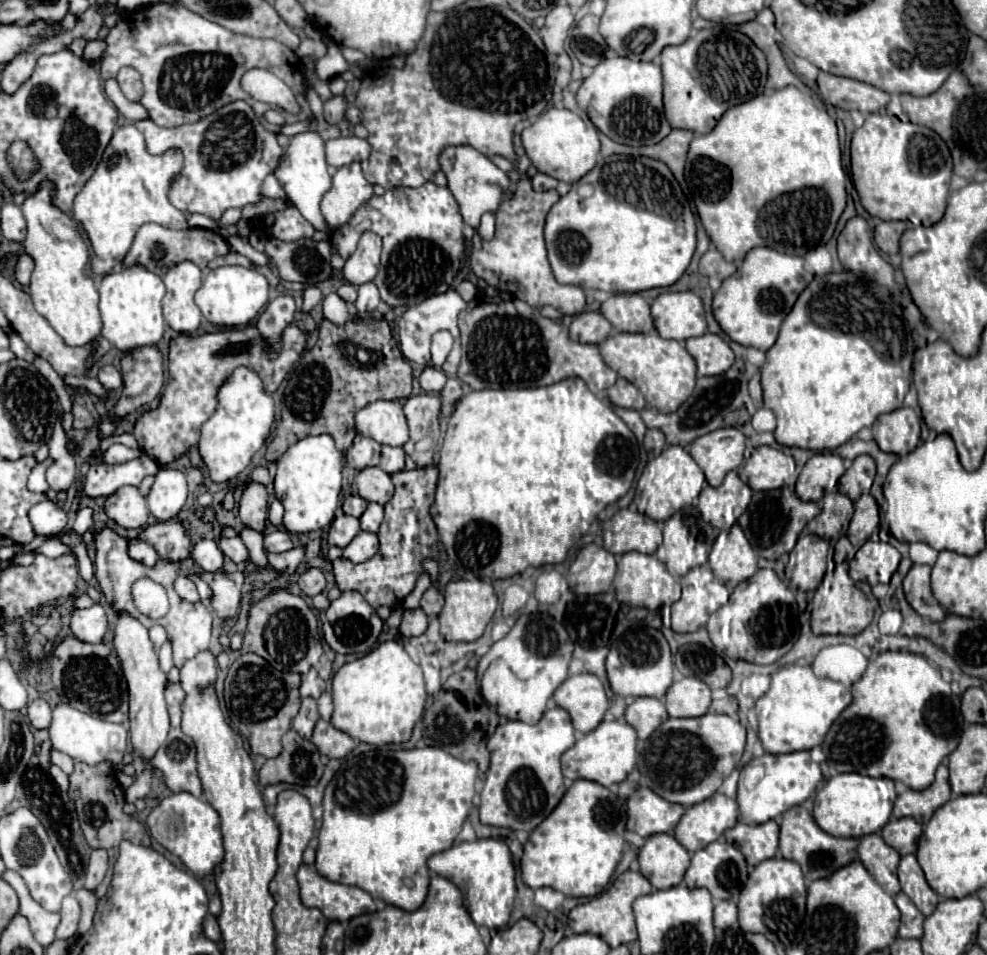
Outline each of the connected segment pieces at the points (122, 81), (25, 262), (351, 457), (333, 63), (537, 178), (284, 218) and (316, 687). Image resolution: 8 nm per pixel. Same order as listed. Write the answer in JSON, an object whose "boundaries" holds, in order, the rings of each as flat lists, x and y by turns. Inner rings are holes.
{"boundaries":[[[122,67,118,71,118,77,116,77,122,93,130,99,130,101,138,101,140,95,142,95,142,81,140,81,140,75,138,71,134,71,132,67]],[[22,255,16,263,16,279,20,285,28,285,30,283,30,273,34,269,34,263,28,255]],[[358,437,352,443,352,447,346,451,346,457,348,457,348,463,356,471,362,471,366,467,378,465,378,461,380,461,380,445,374,439]],[[330,45,328,47,328,53,322,59,318,59,316,65,314,65,314,73,316,73,316,77,320,81,328,81,332,77,338,77,338,75,342,75,348,69,350,69,350,65,342,57,338,45]],[[536,173,532,177,532,185,534,185,534,191,546,191,546,189,556,189,558,181,550,175,544,175,544,173]],[[294,205,274,213,274,217,276,221,270,227,270,233,282,241,298,241,314,235,314,227,300,215,300,211]],[[310,669,310,673,306,673,302,677,300,695,302,697,314,697,314,699,318,699,322,695,322,691,326,691,326,681,318,675,318,671]]]}

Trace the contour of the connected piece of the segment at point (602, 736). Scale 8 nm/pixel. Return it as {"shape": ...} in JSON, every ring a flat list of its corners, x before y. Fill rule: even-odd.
{"shape":[[602,721,594,731,586,733,562,755,562,773,568,779,590,779,604,787,622,783,636,765,634,727,624,721]]}

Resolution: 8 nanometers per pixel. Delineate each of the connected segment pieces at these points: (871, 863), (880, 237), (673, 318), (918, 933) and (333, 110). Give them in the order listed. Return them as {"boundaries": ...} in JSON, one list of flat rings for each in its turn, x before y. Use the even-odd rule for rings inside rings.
{"boundaries":[[[878,833,866,835,860,839,858,855,862,865,870,871,870,875,884,887,888,877,896,871,900,855,884,843,884,839]],[[882,221,882,223,878,223,874,229,876,245,888,255,898,253,898,241,900,241,902,233,906,231,906,227,908,227,906,221]],[[680,291,680,293,660,293,652,307,650,307,656,331,664,339,676,339,676,341,686,341,688,337,694,335,704,335,706,333,706,317,704,317,704,307,702,299,694,295,692,291]],[[898,893,894,897,900,913,902,913,902,925,900,925,900,937,902,939,920,939,922,937,922,923,924,915,916,909,916,905,904,895]],[[342,95,332,97,324,103,324,119,330,125,338,125,344,119,344,111,346,111,346,101]]]}

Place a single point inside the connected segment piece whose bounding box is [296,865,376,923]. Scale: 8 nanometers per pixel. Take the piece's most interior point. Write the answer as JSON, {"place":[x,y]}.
{"place":[338,902]}

